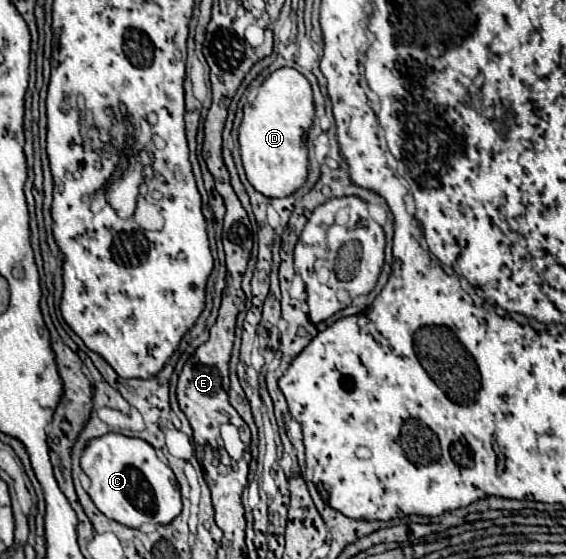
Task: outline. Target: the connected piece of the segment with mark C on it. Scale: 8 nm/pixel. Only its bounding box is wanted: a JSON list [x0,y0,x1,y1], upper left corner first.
[80,432,182,528]

